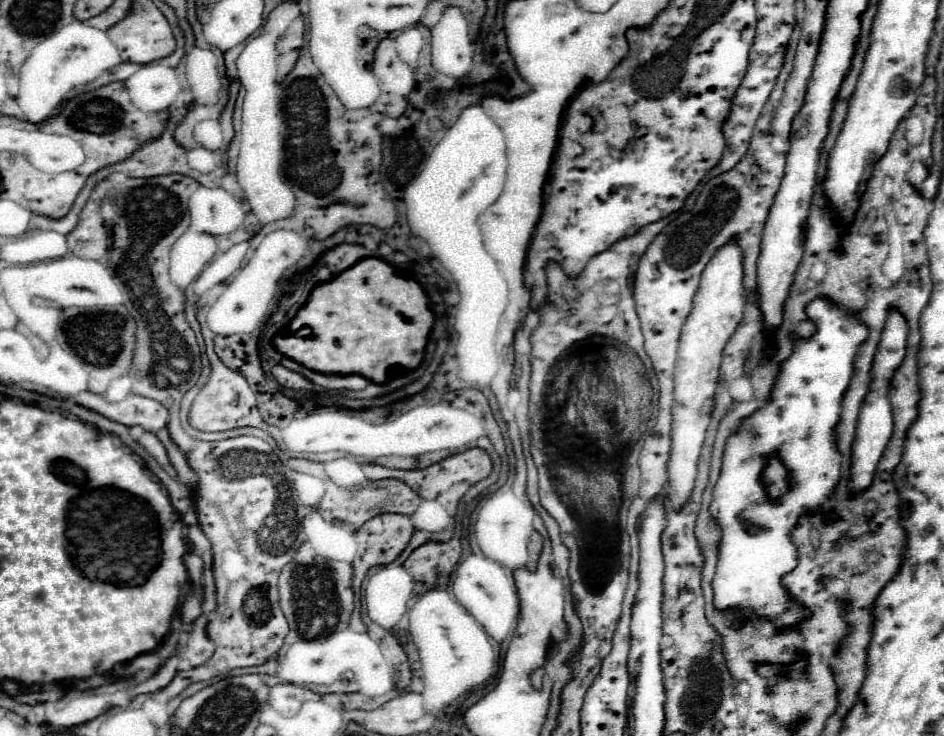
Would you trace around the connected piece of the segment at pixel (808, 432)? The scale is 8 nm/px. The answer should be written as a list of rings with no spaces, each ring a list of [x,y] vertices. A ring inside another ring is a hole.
[[[827,298],[813,300],[807,306],[807,316],[817,322],[817,332],[807,340],[795,342],[791,358],[787,358],[787,362],[783,362],[781,366],[781,374],[775,382],[775,390],[771,392],[771,402],[767,402],[761,410],[749,416],[739,426],[739,432],[727,440],[723,468],[721,468],[721,476],[717,480],[717,486],[713,492],[713,504],[711,504],[713,518],[717,518],[719,524],[723,526],[723,536],[719,544],[719,562],[713,578],[715,606],[717,608],[731,608],[731,606],[753,608],[759,616],[771,618],[777,626],[793,626],[807,614],[803,606],[789,600],[785,588],[781,586],[781,576],[791,572],[797,566],[797,552],[789,538],[789,532],[795,526],[799,514],[827,504],[835,484],[839,482],[841,454],[833,438],[833,428],[839,422],[839,402],[853,372],[853,358],[855,358],[857,346],[867,338],[867,328],[859,320],[849,318],[847,312],[843,312]],[[765,454],[779,454],[785,466],[791,470],[791,492],[785,494],[779,502],[769,502],[765,498],[765,492],[759,480],[761,468],[765,466]],[[741,520],[749,520],[761,532],[757,532],[755,536],[747,534],[741,526]]]

